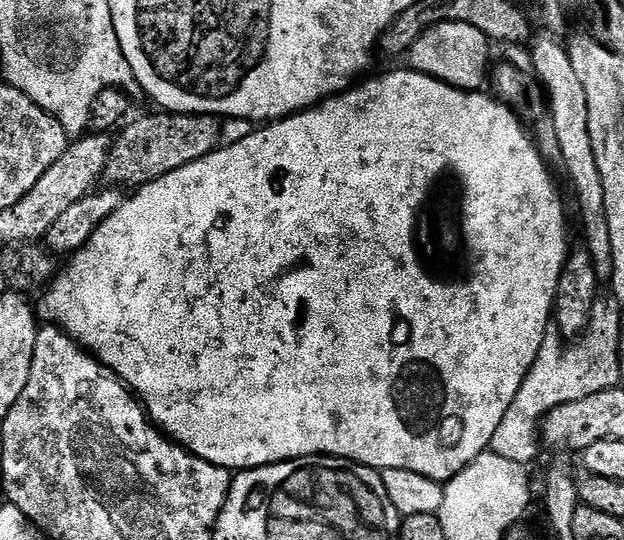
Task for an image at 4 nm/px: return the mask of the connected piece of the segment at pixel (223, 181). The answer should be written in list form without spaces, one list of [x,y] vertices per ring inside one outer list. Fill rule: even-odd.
[[[411,67],[396,69],[393,73],[384,73],[365,85],[353,84],[342,93],[334,97],[325,97],[319,105],[313,105],[311,109],[304,109],[300,113],[293,113],[290,117],[281,117],[278,121],[265,124],[257,133],[236,141],[233,145],[225,144],[223,147],[198,159],[194,163],[186,163],[186,167],[178,167],[178,171],[170,171],[170,175],[162,175],[162,179],[154,179],[150,183],[139,186],[136,193],[125,196],[124,202],[90,235],[90,239],[80,248],[77,253],[71,254],[68,261],[52,278],[50,284],[39,294],[40,307],[38,305],[38,317],[41,322],[60,326],[68,333],[83,349],[88,350],[92,356],[99,359],[107,369],[112,370],[133,394],[142,402],[147,414],[153,422],[173,441],[190,450],[196,457],[206,459],[206,463],[214,463],[218,467],[229,471],[243,471],[245,469],[257,469],[263,465],[277,465],[279,461],[290,461],[294,457],[345,457],[350,463],[365,465],[374,470],[393,469],[402,467],[406,471],[418,471],[418,475],[426,475],[430,479],[441,483],[447,483],[458,471],[462,471],[478,455],[489,452],[494,431],[498,431],[498,423],[506,416],[506,410],[510,403],[514,403],[514,395],[518,395],[518,387],[528,374],[535,361],[541,360],[540,348],[544,345],[544,332],[548,329],[548,321],[553,320],[556,307],[556,292],[560,276],[564,270],[564,264],[568,262],[570,246],[568,246],[568,217],[564,214],[564,201],[560,198],[560,189],[548,170],[542,154],[536,150],[534,142],[528,138],[524,125],[515,117],[513,110],[495,96],[484,91],[469,91],[456,89],[447,85],[445,81],[439,81],[433,77],[427,77],[424,73],[418,73]],[[451,167],[464,177],[464,185],[468,185],[468,242],[471,243],[474,256],[478,259],[478,267],[474,270],[472,281],[468,285],[432,285],[424,273],[416,265],[416,257],[412,257],[412,209],[416,205],[423,205],[420,197],[425,197],[424,189],[428,189],[428,181],[440,173],[440,169]]]

